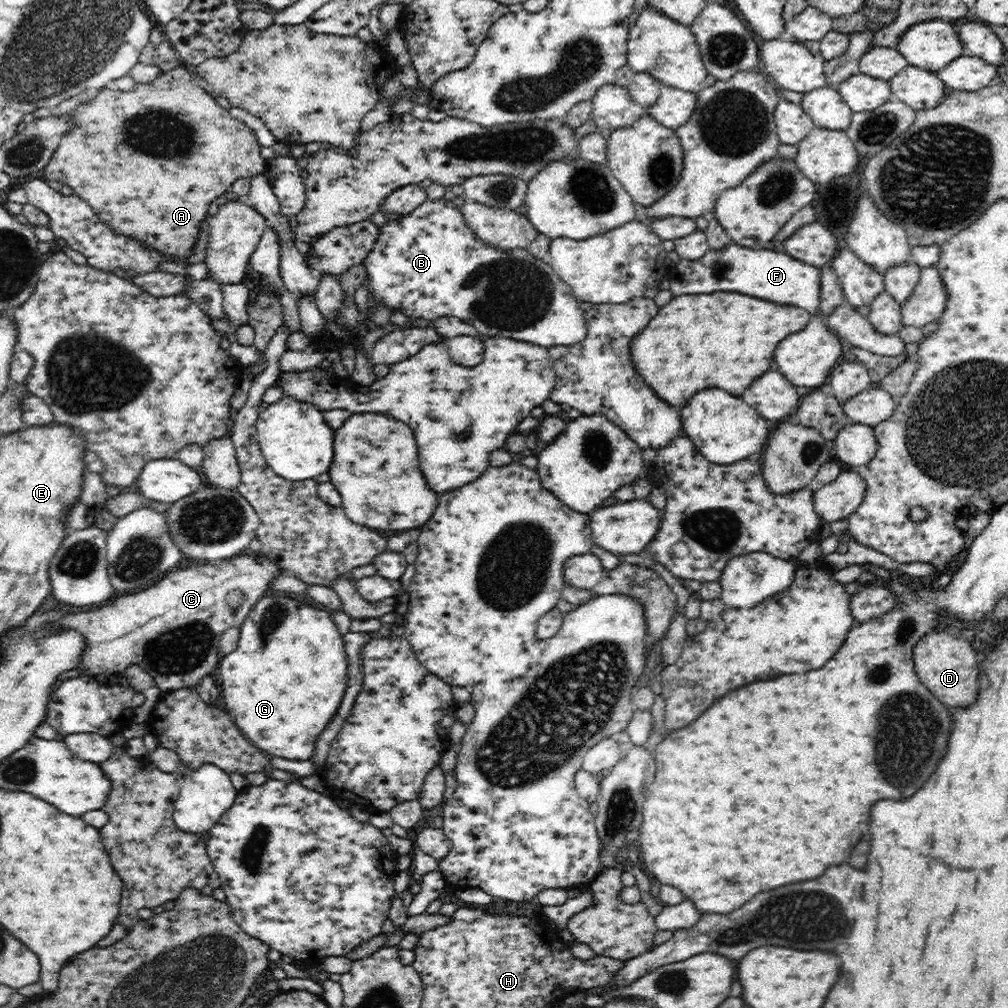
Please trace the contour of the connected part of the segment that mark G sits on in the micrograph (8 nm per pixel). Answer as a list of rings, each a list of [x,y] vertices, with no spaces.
[[[281,595],[262,597],[248,613],[240,626],[236,650],[222,658],[219,667],[222,682],[222,704],[234,719],[236,726],[272,757],[288,760],[308,760],[315,752],[318,734],[326,728],[328,720],[336,714],[346,684],[348,660],[344,652],[343,636],[331,614],[313,608],[297,599]]]

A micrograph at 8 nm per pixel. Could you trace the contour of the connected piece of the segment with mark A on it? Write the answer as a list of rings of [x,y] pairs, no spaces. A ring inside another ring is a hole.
[[[180,62],[174,68],[161,71],[151,82],[134,84],[134,88],[129,91],[121,91],[112,85],[101,87],[96,93],[93,93],[90,100],[80,102],[67,116],[72,126],[68,132],[64,132],[65,136],[62,136],[59,148],[56,148],[52,159],[42,170],[44,171],[43,179],[48,182],[57,181],[72,188],[73,194],[84,200],[92,208],[97,219],[106,223],[114,233],[140,241],[148,249],[162,253],[168,261],[186,263],[189,256],[193,255],[193,248],[199,239],[203,222],[209,219],[208,211],[212,202],[216,202],[225,192],[231,191],[232,184],[236,180],[242,178],[251,180],[254,176],[263,175],[265,172],[267,161],[260,155],[261,146],[257,142],[254,132],[242,121],[232,117],[229,110],[218,105],[210,92],[200,88],[195,81],[192,68]]]

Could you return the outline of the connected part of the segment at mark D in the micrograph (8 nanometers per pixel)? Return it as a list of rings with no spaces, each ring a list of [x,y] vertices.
[[[946,630],[928,633],[921,639],[913,652],[915,669],[921,683],[948,706],[968,708],[968,704],[974,704],[978,690],[985,684],[981,679],[981,654],[976,654],[967,640],[949,634]]]

